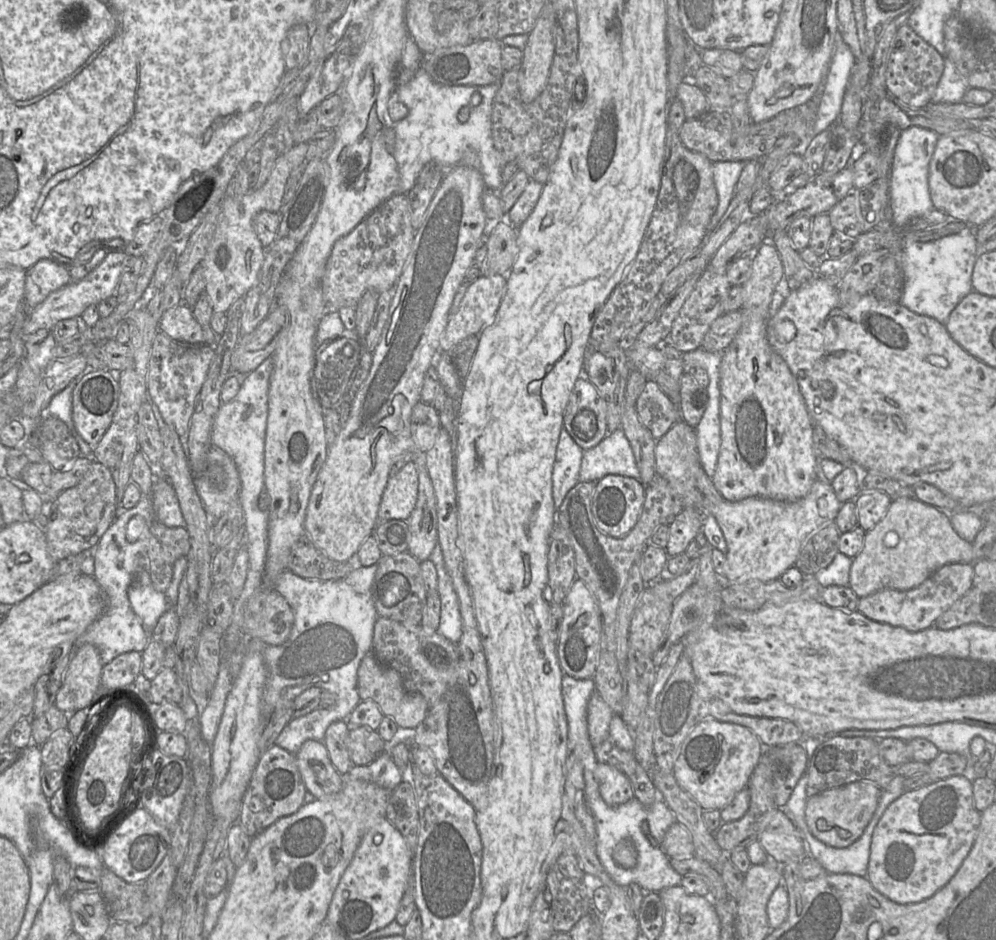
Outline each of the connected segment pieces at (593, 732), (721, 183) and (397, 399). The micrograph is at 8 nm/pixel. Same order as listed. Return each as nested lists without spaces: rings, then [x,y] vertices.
[[[594,691],[587,705],[588,735],[593,747],[609,739],[609,724],[614,715],[610,706]]]
[[[718,161],[712,163],[718,205],[708,224],[707,232],[713,232],[726,212],[735,195],[735,187],[745,163],[746,161]]]
[[[461,165],[446,170],[423,222],[416,230],[408,260],[393,289],[389,315],[380,342],[373,352],[370,373],[356,394],[348,421],[328,447],[327,457],[311,489],[304,529],[317,549],[332,560],[349,561],[364,540],[373,534],[382,495],[390,478],[390,467],[393,459],[400,454],[412,455],[419,480],[416,506],[404,520],[410,531],[407,551],[420,562],[428,560],[438,542],[435,493],[426,467],[426,452],[416,448],[412,437],[411,414],[413,407],[421,400],[425,373],[434,355],[440,351],[440,338],[448,324],[455,294],[474,262],[481,235],[490,225],[482,205],[485,188],[482,175],[475,168]]]

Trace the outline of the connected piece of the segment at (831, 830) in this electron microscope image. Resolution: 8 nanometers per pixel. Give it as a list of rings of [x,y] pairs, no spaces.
[[[855,781],[820,792],[807,799],[805,820],[812,835],[835,848],[845,848],[864,832],[877,808],[881,789],[869,781]]]

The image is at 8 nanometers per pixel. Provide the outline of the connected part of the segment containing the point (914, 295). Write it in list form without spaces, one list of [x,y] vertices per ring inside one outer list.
[[[968,228],[967,231],[963,231],[958,234],[944,236],[940,239],[928,241],[928,242],[916,242],[909,237],[909,233],[913,233],[913,231],[907,231],[905,229],[905,239],[903,241],[903,251],[902,251],[902,269],[903,269],[903,275],[904,275],[904,289],[903,289],[903,294],[902,294],[902,297],[901,297],[899,303],[901,303],[903,306],[905,306],[910,311],[912,311],[916,314],[919,314],[919,315],[934,318],[940,324],[943,324],[945,326],[945,324],[948,320],[948,317],[949,317],[950,313],[953,311],[953,309],[958,305],[958,303],[966,295],[968,295],[973,290],[973,288],[972,288],[972,273],[973,273],[974,265],[975,265],[975,262],[977,259],[976,258],[977,241],[975,238],[975,231],[973,230],[973,228]]]

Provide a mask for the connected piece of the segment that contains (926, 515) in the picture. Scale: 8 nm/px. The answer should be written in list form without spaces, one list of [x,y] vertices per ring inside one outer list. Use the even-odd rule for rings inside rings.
[[[915,497],[898,498],[891,502],[881,521],[866,532],[863,548],[852,560],[849,587],[859,599],[883,589],[909,590],[920,585],[932,573],[946,564],[973,564],[973,562],[972,544],[955,532],[948,512],[924,504]]]

